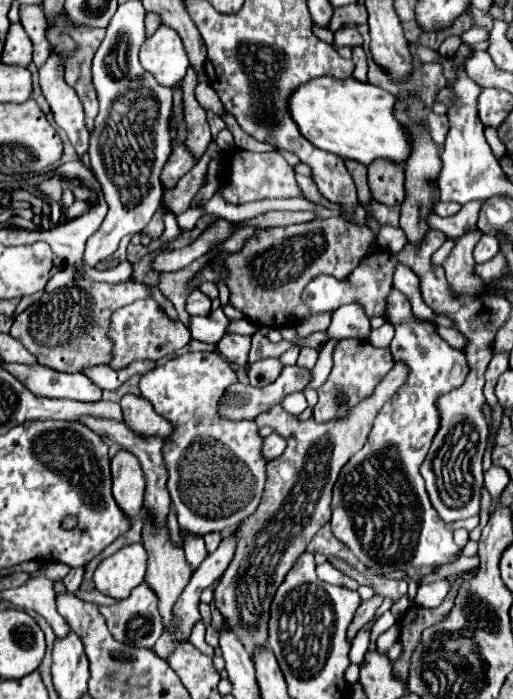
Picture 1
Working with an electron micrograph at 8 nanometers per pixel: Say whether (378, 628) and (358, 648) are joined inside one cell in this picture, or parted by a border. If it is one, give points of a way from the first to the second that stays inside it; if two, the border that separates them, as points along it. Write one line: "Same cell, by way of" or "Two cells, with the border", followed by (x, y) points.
Two cells, with the border (368, 650), (371, 640), (370, 634), (375, 622)

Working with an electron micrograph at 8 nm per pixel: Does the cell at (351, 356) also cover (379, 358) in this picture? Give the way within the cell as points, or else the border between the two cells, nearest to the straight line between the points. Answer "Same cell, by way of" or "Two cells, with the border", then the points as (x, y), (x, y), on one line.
Same cell, by way of (365, 352)

